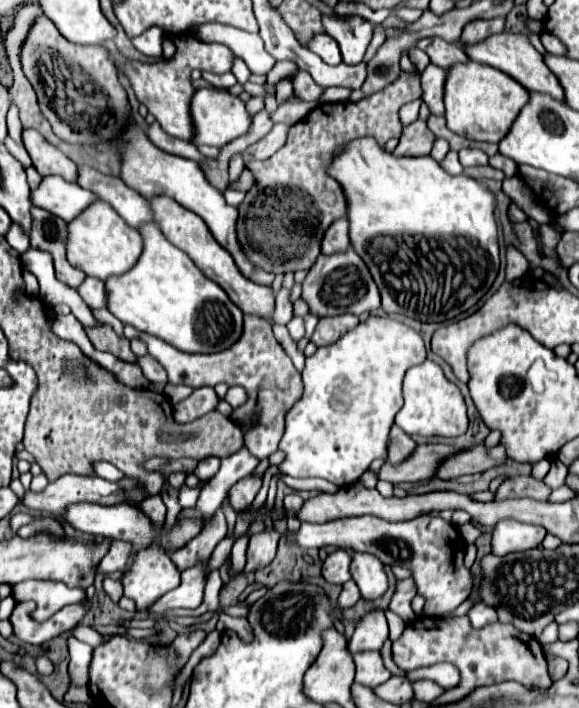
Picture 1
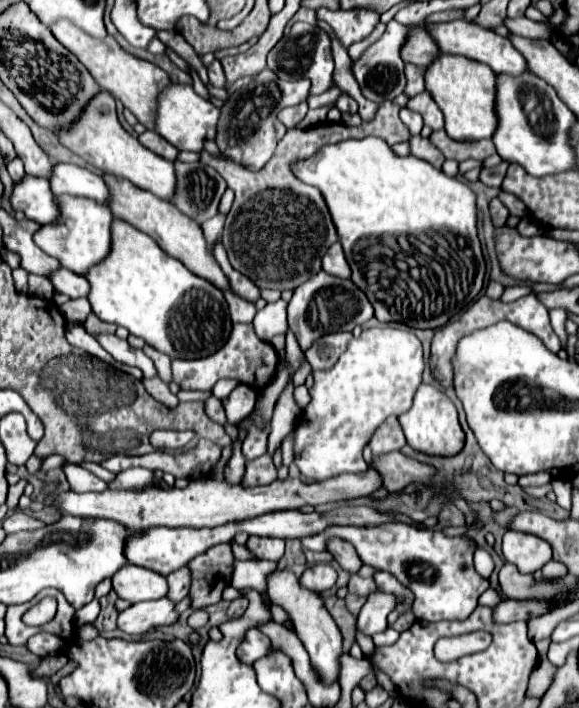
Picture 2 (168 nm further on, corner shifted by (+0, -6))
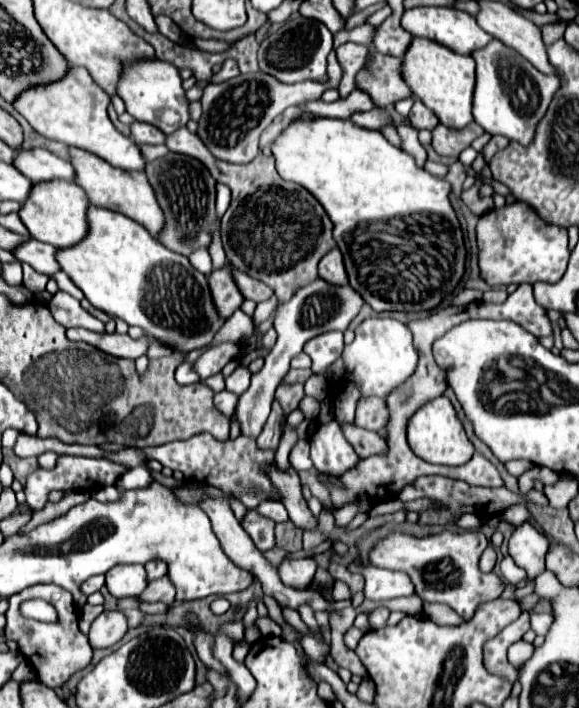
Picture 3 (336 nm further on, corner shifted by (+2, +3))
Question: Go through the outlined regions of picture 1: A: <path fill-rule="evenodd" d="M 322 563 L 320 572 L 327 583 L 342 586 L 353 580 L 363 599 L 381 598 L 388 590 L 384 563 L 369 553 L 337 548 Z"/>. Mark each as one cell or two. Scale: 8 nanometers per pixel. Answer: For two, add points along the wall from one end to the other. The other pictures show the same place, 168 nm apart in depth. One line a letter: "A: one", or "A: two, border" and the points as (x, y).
A: two, border (352, 552), (351, 563), (348, 566), (352, 579)

